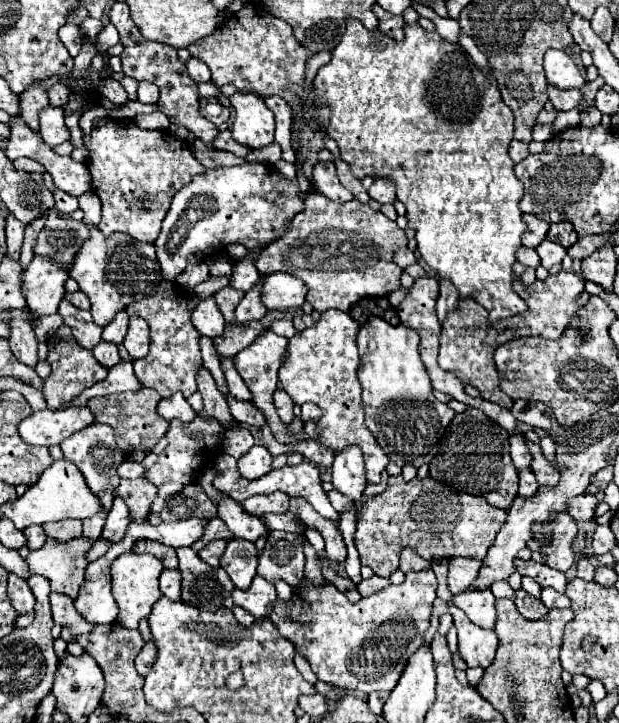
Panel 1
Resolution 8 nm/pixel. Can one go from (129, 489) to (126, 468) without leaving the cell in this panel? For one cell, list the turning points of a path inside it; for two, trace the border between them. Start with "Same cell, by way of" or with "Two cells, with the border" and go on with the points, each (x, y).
Two cells, with the border (120, 477), (128, 479), (146, 477)

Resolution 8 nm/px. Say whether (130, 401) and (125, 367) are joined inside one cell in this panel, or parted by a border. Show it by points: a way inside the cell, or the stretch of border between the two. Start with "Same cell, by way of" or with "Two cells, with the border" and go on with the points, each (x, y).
Two cells, with the border (87, 405), (87, 402), (94, 397), (99, 397), (102, 395), (111, 395), (114, 393), (121, 393), (126, 391), (137, 391), (142, 387)

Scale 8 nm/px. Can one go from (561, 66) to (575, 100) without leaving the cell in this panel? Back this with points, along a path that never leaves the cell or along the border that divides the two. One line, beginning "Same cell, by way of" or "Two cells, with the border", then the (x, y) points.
Two cells, with the border (548, 83), (552, 84), (554, 87), (560, 88), (561, 90), (581, 89)

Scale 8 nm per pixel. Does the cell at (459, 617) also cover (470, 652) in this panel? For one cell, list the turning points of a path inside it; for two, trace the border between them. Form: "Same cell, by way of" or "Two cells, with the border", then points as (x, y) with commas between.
Same cell, by way of (464, 635)

